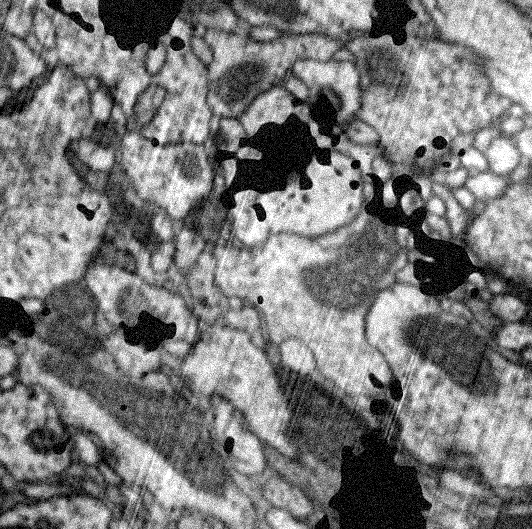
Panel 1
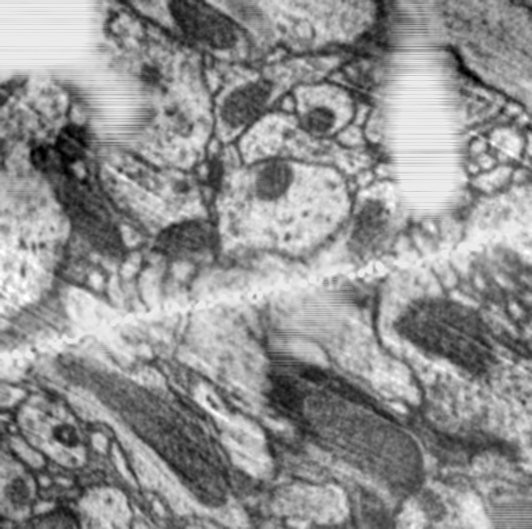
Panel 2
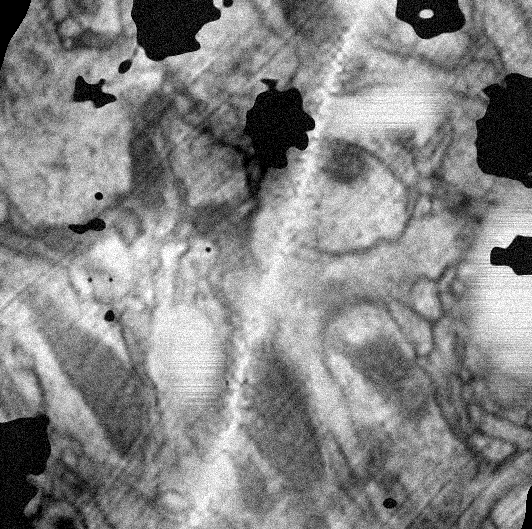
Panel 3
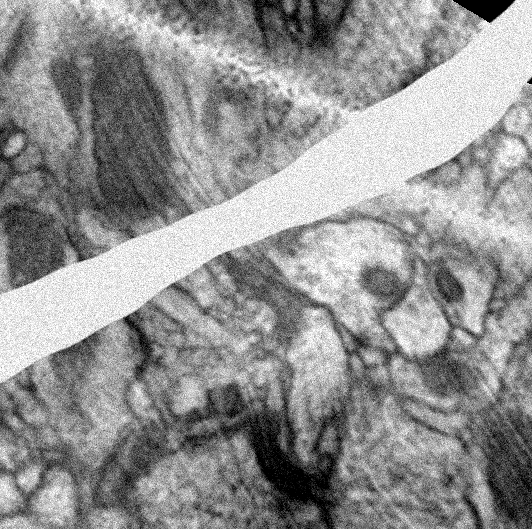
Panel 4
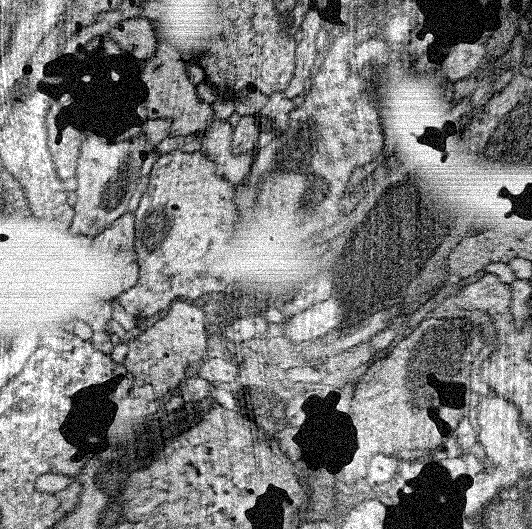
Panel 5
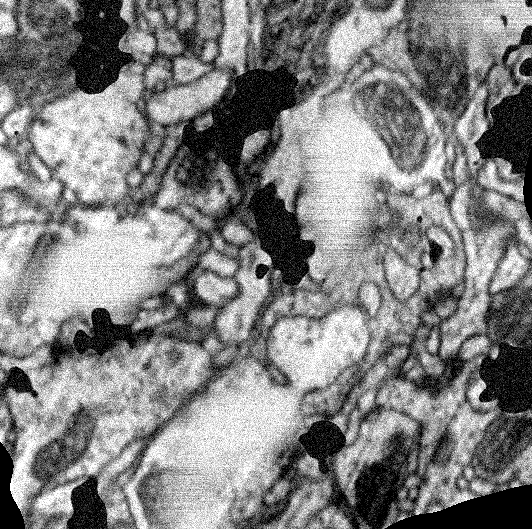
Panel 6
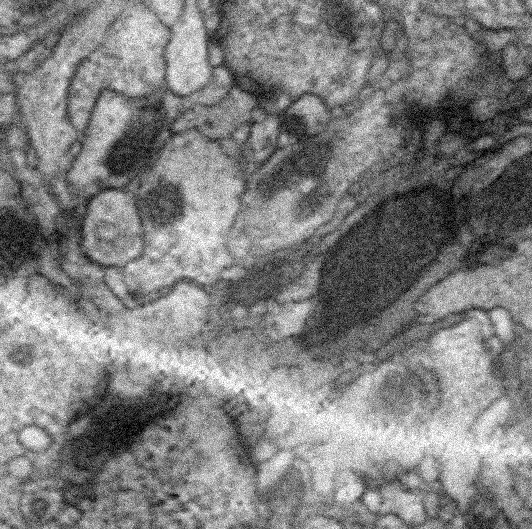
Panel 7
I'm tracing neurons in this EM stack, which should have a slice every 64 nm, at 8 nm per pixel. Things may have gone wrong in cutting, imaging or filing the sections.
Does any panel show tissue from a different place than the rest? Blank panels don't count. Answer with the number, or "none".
6

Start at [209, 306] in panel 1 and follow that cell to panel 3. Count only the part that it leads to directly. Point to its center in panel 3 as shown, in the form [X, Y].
[201, 257]

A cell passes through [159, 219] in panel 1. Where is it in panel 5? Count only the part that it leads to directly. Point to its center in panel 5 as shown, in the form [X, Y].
[197, 389]

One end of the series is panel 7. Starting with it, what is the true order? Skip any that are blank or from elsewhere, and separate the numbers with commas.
7, 5, 4, 3, 2, 1

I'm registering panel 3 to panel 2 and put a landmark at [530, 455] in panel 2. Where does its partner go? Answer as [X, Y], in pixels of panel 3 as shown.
[419, 527]

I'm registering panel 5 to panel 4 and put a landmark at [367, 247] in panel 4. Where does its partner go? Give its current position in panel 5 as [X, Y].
[184, 192]

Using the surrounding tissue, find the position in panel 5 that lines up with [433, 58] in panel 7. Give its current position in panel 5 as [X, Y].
[381, 25]

